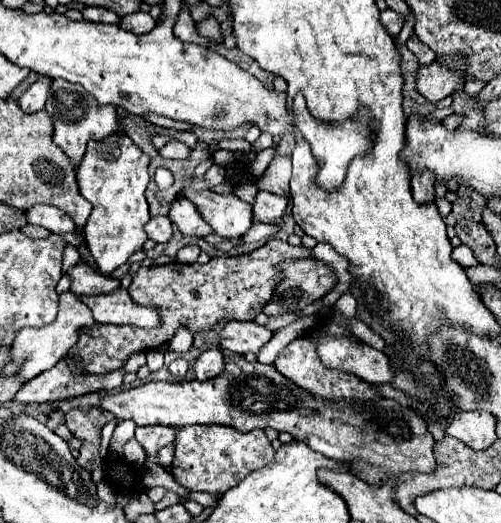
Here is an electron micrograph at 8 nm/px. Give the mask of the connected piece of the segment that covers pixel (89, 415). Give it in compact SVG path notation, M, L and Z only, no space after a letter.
M77 407L71 409L65 415L65 425L69 431L83 441L81 445L81 455L79 455L79 465L91 473L93 461L99 459L99 447L101 447L101 429L113 421L115 415L111 415L105 409L97 407Z

